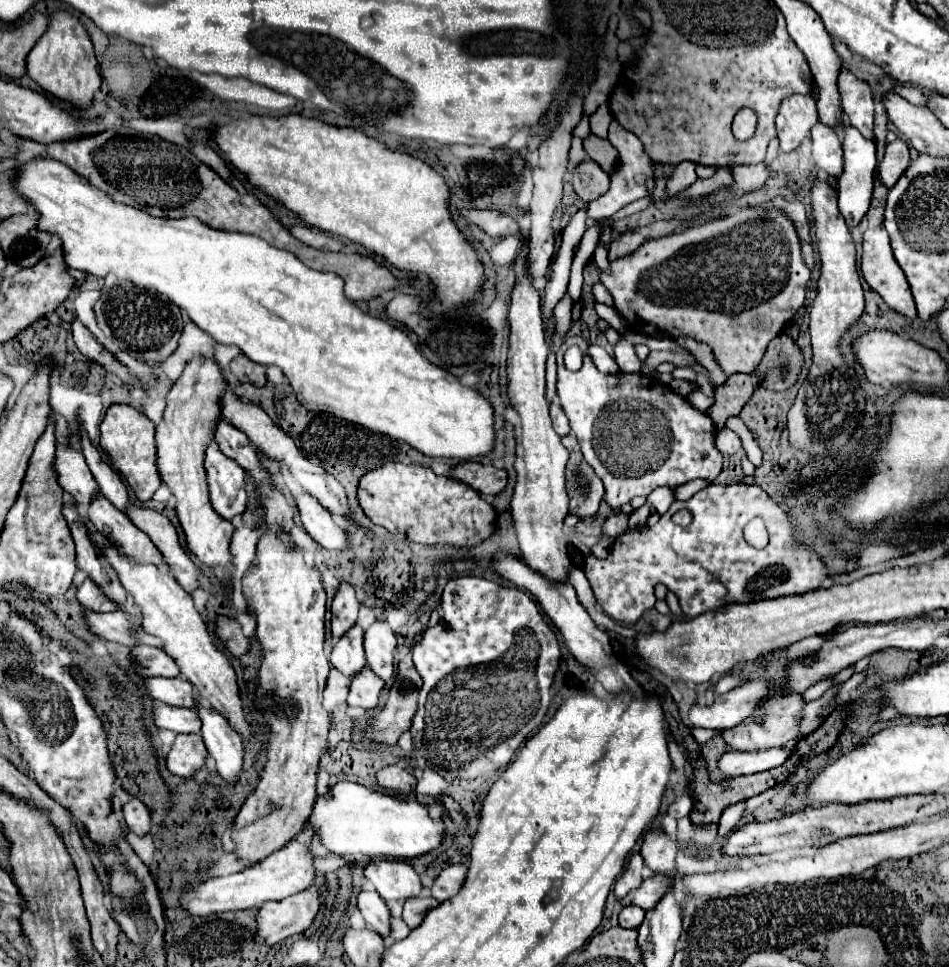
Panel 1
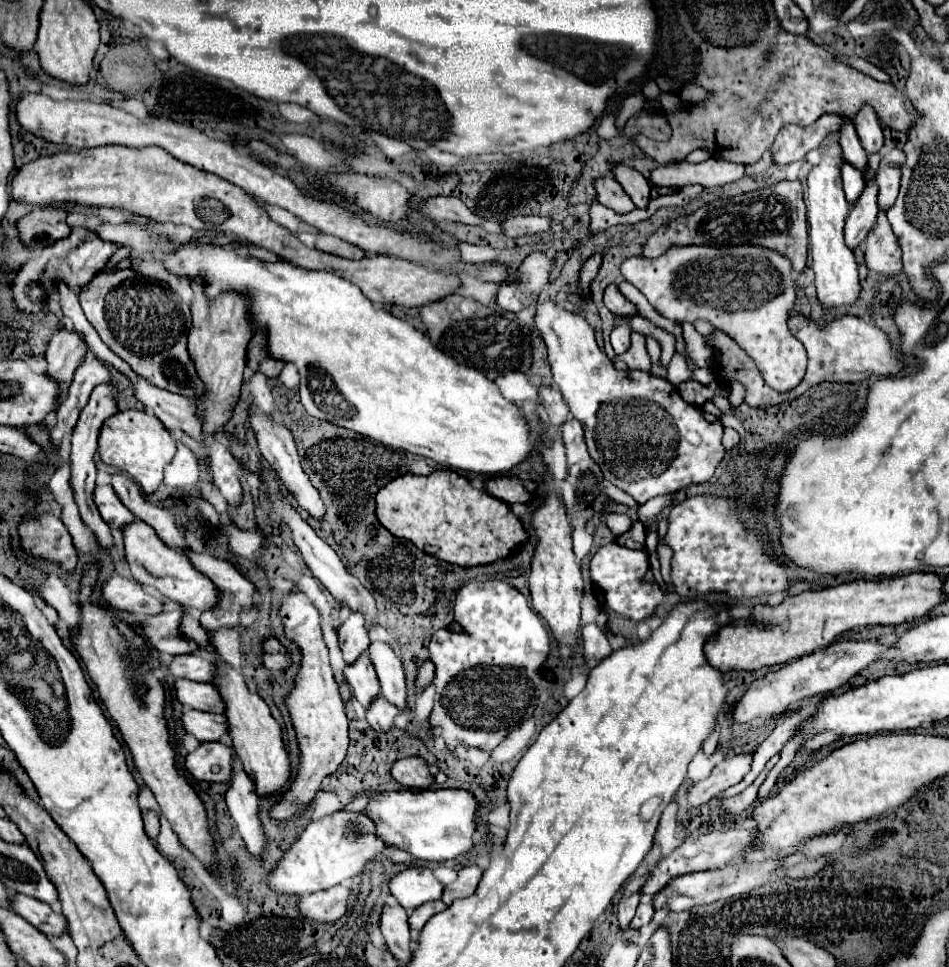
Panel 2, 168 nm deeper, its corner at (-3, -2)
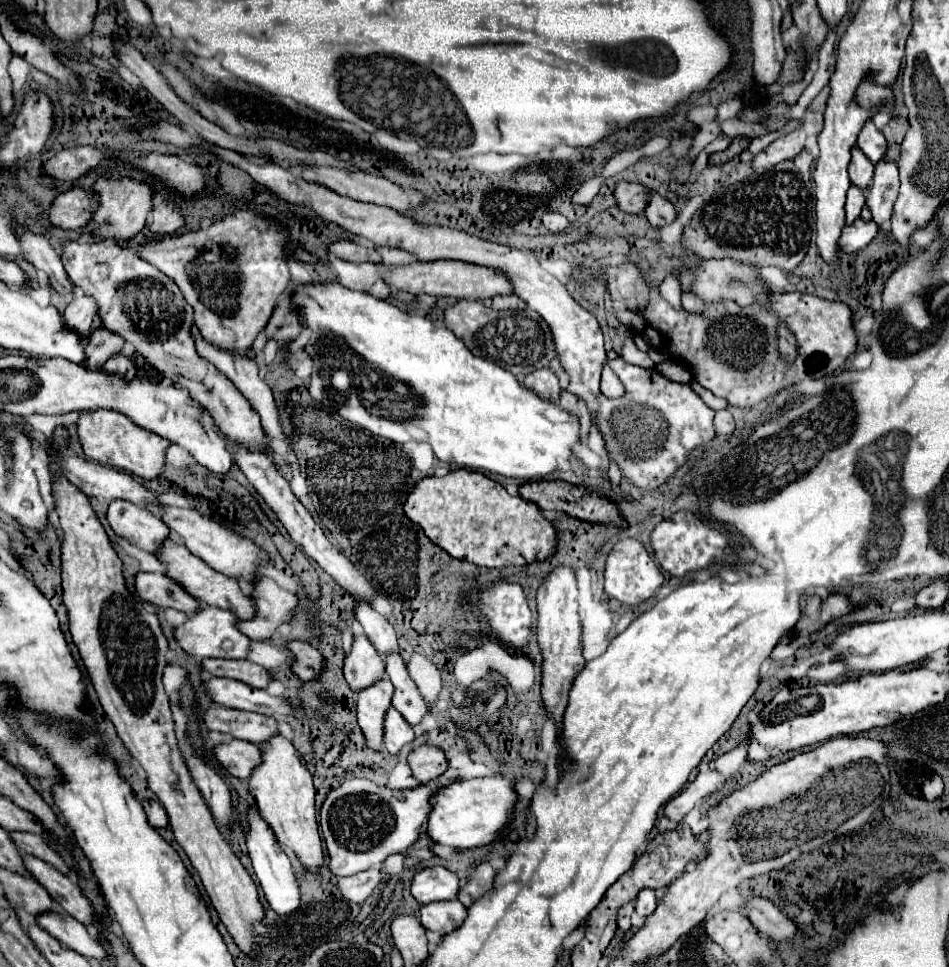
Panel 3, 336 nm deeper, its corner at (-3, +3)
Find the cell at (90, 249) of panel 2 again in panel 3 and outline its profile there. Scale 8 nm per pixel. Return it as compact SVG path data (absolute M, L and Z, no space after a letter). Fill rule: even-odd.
M99 178L93 186L93 192L97 192L99 206L93 212L91 224L87 224L87 228L83 228L83 232L89 232L99 240L127 242L127 240L133 240L133 236L137 236L143 230L147 214L153 208L153 202L151 202L153 190L151 190L149 184L133 182L129 178L123 178L123 180L103 180L103 178ZM95 224L101 224L101 226L97 230L91 230Z

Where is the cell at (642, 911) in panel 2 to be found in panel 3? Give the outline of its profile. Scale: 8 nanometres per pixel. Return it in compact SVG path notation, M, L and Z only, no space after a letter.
M641 890L637 900L635 900L635 912L641 916L641 918L647 918L651 916L651 912L655 912L655 890Z

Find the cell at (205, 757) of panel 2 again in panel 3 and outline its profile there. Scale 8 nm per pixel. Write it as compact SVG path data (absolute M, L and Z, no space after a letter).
M231 740L231 742L221 742L213 748L213 758L235 778L249 778L251 770L255 768L255 764L259 764L259 746L245 742L245 740Z

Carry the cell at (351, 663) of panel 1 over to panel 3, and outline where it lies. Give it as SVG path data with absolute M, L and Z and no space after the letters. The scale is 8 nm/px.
M383 678L379 684L371 684L363 692L357 692L357 720L365 734L367 746L383 748L383 716L391 706L393 684Z

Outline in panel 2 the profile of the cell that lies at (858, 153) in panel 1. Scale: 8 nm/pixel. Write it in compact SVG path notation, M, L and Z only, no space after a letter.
M867 183L863 195L859 197L859 201L851 207L851 213L847 217L845 223L845 245L849 249L855 249L873 229L875 221L877 221L877 185L875 183Z

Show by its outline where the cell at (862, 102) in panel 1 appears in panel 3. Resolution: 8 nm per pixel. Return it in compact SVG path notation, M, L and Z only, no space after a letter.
M867 120L867 124L861 128L859 138L857 138L857 146L873 164L885 156L887 142L885 142L885 136L881 134L881 130L875 128L873 120Z

